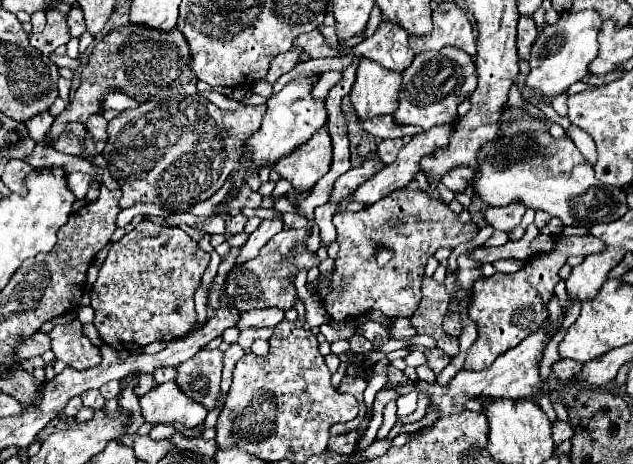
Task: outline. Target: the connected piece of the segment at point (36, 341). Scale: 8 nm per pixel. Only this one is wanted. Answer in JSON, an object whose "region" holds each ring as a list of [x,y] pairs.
{"region":[[[38,332],[32,338],[28,338],[22,346],[18,346],[18,356],[22,360],[26,360],[26,358],[32,358],[32,356],[40,356],[46,350],[50,350],[50,336],[44,334],[44,332]]]}

